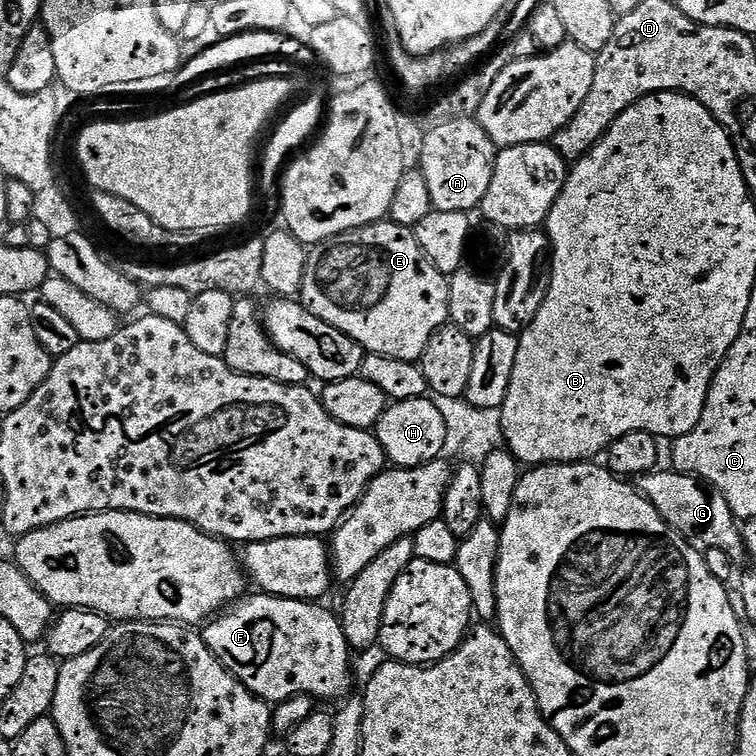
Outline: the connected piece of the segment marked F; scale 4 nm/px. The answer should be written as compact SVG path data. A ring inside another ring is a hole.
M255 595L241 599L235 606L221 611L203 625L202 635L214 658L218 658L224 669L234 679L240 680L246 690L268 701L272 706L289 700L291 696L310 696L317 701L339 701L347 697L352 688L352 664L348 661L350 649L344 628L340 625L339 615L335 611L327 612L320 608L324 606L311 600L287 600L281 596Z

